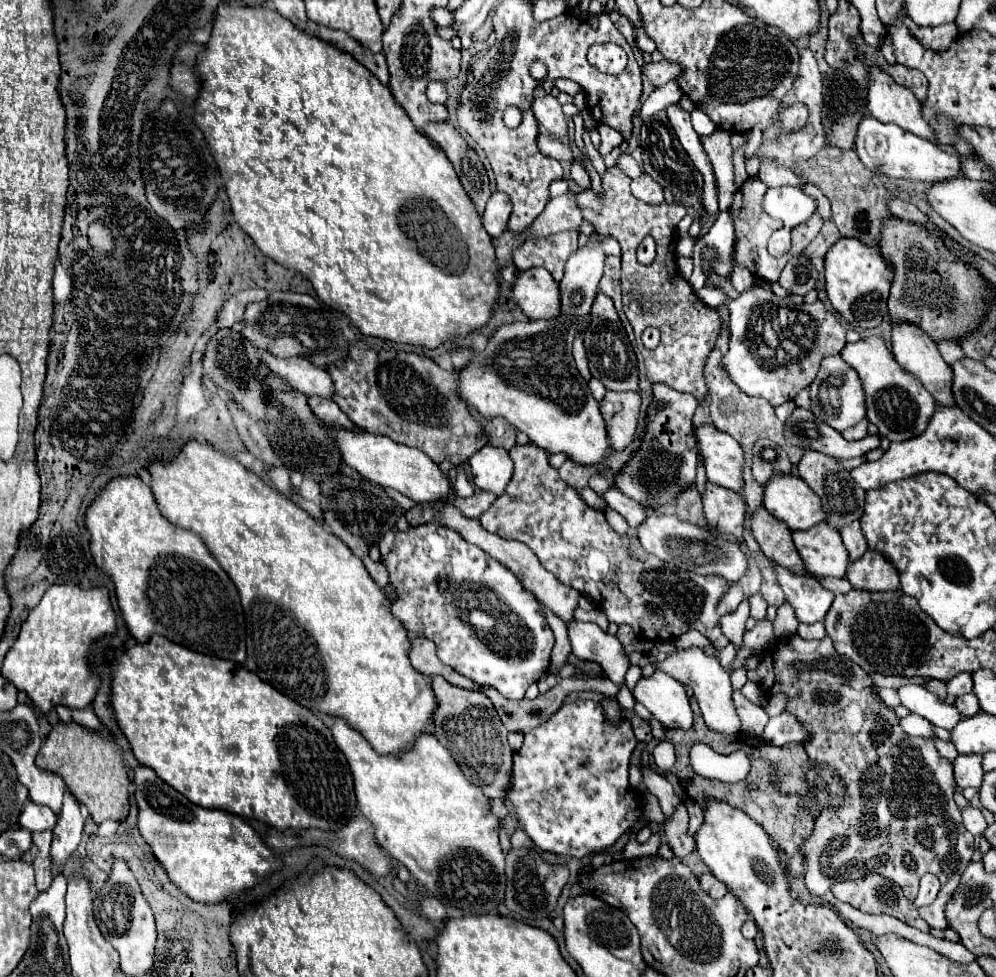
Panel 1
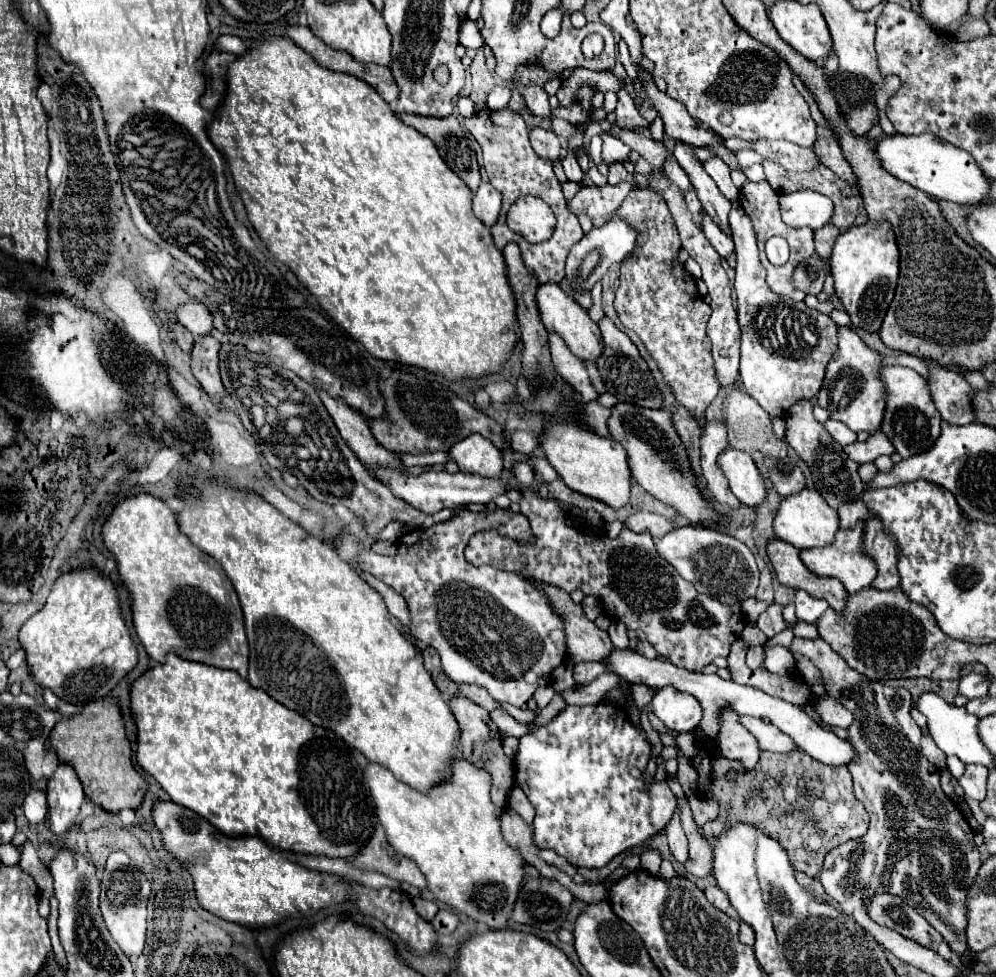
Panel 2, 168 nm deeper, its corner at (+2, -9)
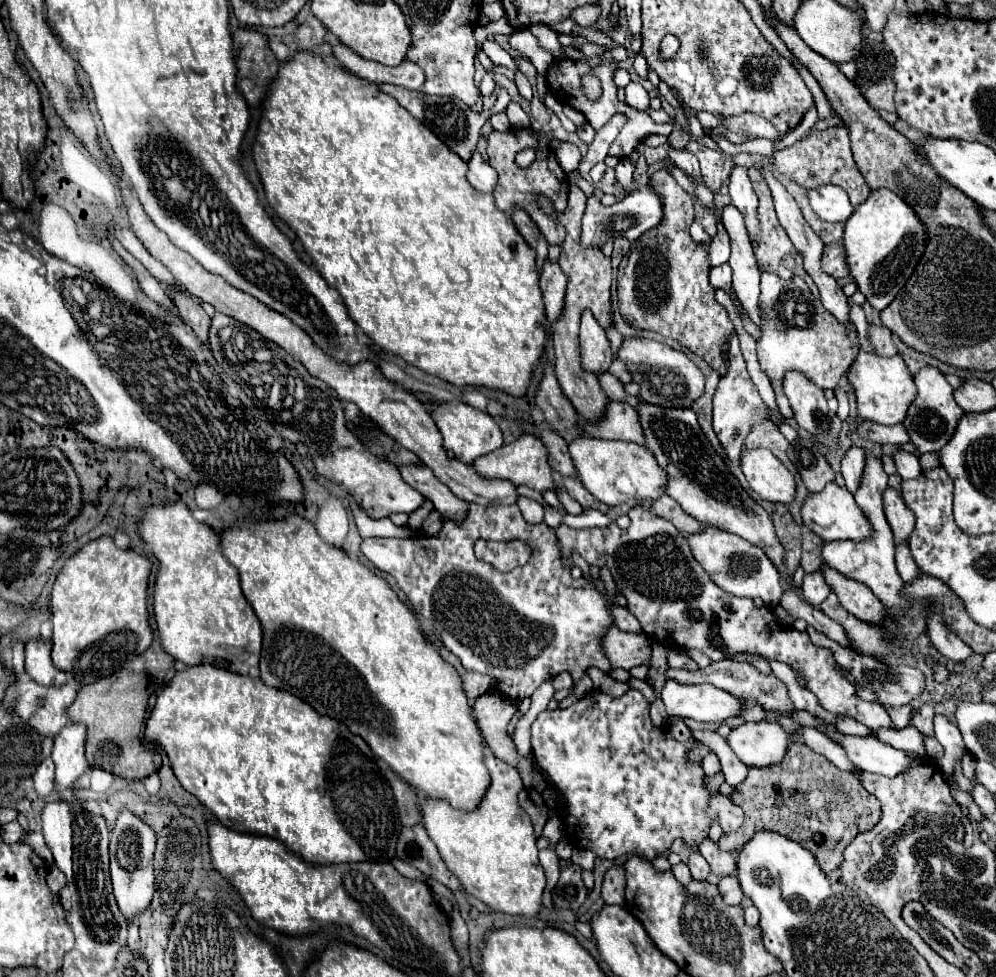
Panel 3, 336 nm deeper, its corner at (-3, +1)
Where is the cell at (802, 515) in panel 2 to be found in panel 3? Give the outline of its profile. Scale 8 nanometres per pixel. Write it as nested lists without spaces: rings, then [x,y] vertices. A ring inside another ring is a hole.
[[[836,482],[826,484],[826,488],[818,494],[808,494],[808,498],[804,500],[804,504],[800,508],[800,514],[802,514],[804,526],[810,532],[818,534],[824,542],[864,540],[870,534],[870,524],[868,524],[866,516],[862,516],[862,510],[854,502],[854,496],[850,496],[850,492],[846,492],[846,488],[838,486]]]

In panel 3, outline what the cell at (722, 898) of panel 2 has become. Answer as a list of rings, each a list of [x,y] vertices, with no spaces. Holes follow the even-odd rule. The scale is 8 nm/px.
[[[736,876],[720,878],[720,882],[718,882],[718,890],[720,890],[722,898],[726,900],[726,904],[742,904],[742,900],[744,900]]]

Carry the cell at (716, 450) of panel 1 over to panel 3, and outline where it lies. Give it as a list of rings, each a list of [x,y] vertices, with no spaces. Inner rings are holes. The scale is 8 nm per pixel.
[[[764,448],[742,450],[742,472],[750,484],[750,488],[762,498],[770,502],[790,502],[794,498],[794,476],[786,470],[782,462]]]

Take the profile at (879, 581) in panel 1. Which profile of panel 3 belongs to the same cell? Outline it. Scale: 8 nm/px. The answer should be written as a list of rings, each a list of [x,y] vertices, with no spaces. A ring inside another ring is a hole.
[[[888,488],[884,492],[884,514],[886,514],[886,520],[892,528],[896,546],[906,544],[910,540],[912,530],[914,530],[914,514],[906,508],[898,490]]]

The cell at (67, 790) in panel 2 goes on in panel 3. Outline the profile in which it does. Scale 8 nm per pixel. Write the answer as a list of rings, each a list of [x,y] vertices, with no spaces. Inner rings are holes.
[[[70,722],[66,728],[62,728],[58,740],[54,740],[52,760],[56,764],[56,788],[72,790],[78,778],[88,770],[88,762],[84,758],[84,738],[86,728]]]

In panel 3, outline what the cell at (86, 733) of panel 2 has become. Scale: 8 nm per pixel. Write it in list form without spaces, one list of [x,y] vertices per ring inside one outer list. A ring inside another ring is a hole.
[[[120,670],[114,676],[102,678],[94,684],[84,686],[76,700],[68,706],[66,714],[70,722],[78,722],[86,726],[86,760],[90,768],[106,770],[118,778],[144,780],[160,770],[162,758],[158,752],[152,752],[142,746],[140,730],[142,718],[146,714],[146,686],[148,678],[144,672],[128,672]]]

